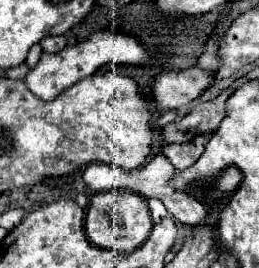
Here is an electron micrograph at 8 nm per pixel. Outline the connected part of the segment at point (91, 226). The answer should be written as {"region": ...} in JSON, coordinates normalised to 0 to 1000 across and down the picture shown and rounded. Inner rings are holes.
{"region":[[[471,709],[394,716],[394,724],[371,724],[347,761],[324,858],[332,858],[332,881],[371,918],[456,933],[456,940],[517,940],[579,881],[587,813],[579,813],[556,739],[533,731],[525,716],[471,716]],[[432,799],[456,799],[463,828],[440,828]]]}

